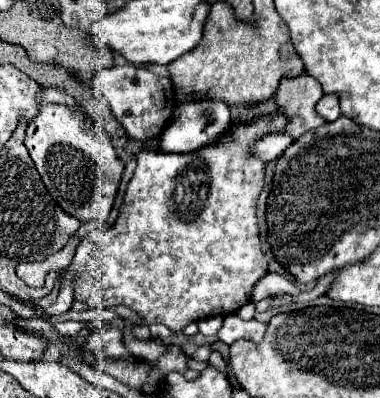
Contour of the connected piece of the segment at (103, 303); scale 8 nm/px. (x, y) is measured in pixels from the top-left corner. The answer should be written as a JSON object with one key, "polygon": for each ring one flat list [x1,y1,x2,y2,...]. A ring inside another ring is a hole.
{"polygon":[[272,111,268,115,260,115,256,117,254,121,250,123,232,123,230,129,224,133,224,137,220,137,216,143,210,143,210,145,204,145,192,153,160,153,160,151,150,151,150,149,142,149,138,155,136,155,136,161,138,161,138,167,134,171,134,177,132,181,128,183,128,191,124,195,124,203,122,203,122,209,120,209,120,215,116,219,116,223,106,229,106,231,90,231,78,245,76,249,76,255,70,263,68,269,60,271,60,275,64,277,68,271,76,271,80,273,80,279,78,279,78,285,76,285,76,299,82,299,86,301,92,309,106,309,106,307,112,307,112,305,126,305,130,307,132,311,136,311,142,321,146,325,152,325,152,323,162,323,166,325,170,331,174,331,176,335,184,331,184,327,188,323,194,323,194,321,202,321,202,319,208,319,208,317,226,317,226,315,232,315,236,313,242,305,246,305,250,299,252,299,252,287,256,285,256,281,260,281,266,271,268,271,268,259,260,247,260,231,258,231,258,217,256,217,256,203,258,203,258,195,262,193,264,189,264,173,266,173,266,163,256,157,252,153,252,147,264,139,266,135,276,135,280,131,284,131,286,127,286,113,284,111]]}

